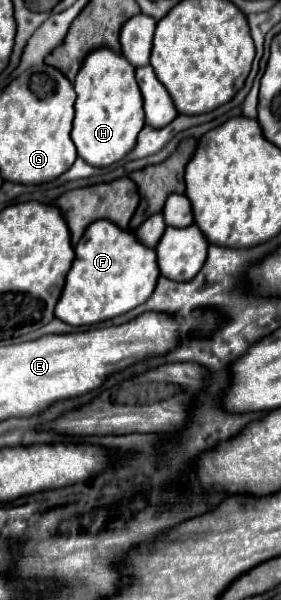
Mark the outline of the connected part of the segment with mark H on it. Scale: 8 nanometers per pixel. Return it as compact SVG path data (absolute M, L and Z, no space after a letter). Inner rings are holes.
M100 47L88 53L76 79L76 119L72 129L72 141L78 155L94 165L106 167L120 161L136 145L136 137L144 127L144 109L138 83L134 79L134 67L120 53L108 47Z

